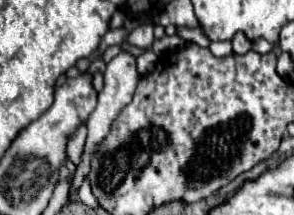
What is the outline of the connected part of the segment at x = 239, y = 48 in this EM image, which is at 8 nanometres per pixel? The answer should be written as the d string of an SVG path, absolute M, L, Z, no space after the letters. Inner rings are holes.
M236 33L234 39L232 39L232 47L234 47L234 53L236 53L236 55L244 55L244 53L250 51L252 45L250 45L250 41L246 39L244 33Z

